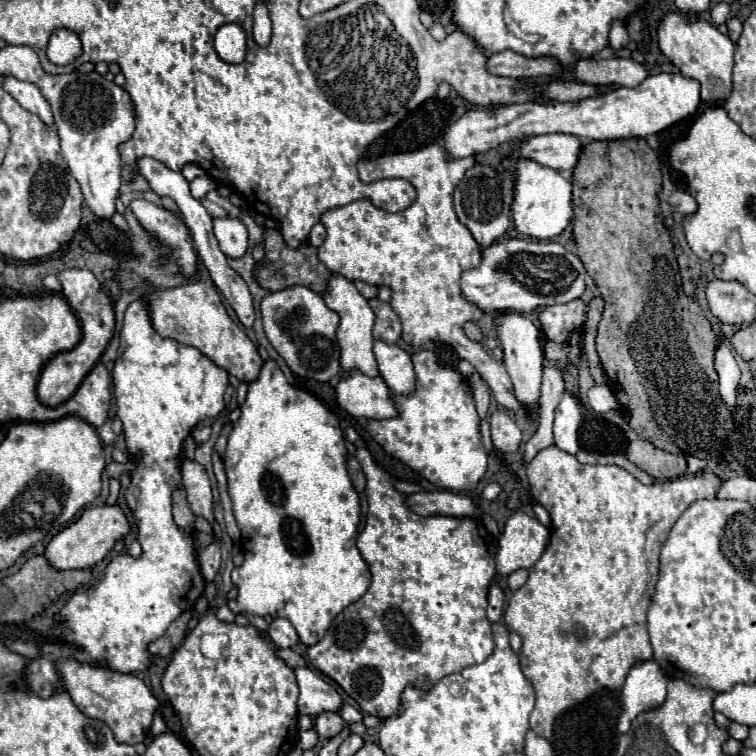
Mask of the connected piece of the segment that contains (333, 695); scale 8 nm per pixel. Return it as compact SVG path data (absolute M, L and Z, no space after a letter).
M295 668L299 684L299 714L319 716L321 712L339 712L343 706L341 694L333 684L323 680L311 668Z

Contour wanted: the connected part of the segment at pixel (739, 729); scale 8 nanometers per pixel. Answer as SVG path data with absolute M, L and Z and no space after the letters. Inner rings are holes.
M731 722L729 728L727 728L727 732L729 732L731 738L735 738L735 740L739 740L739 742L745 742L747 736L749 736L749 728L743 726L743 724L737 724L737 722Z

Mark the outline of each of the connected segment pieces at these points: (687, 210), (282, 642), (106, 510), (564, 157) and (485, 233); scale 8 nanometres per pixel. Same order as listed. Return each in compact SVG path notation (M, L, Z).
M675 192L669 200L669 204L681 212L683 216L689 216L689 214L695 214L697 212L697 202L695 198L689 194L689 192Z
M275 618L271 624L269 624L269 636L271 640L279 646L279 648L293 648L297 642L299 642L299 636L295 632L295 628L291 626L289 620L285 618Z
M93 506L93 508L87 508L77 522L69 524L57 536L53 536L43 556L57 570L91 568L97 562L101 562L107 556L107 552L113 548L113 544L119 538L123 538L129 530L131 526L127 522L127 516L121 512L119 506Z
M543 134L533 136L519 146L513 156L533 158L543 166L571 172L579 160L579 154L585 146L585 140L571 134Z
M477 164L471 170L467 170L465 178L459 182L455 190L455 212L459 220L469 228L475 242L481 248L491 246L497 238L501 238L507 232L509 226L509 212L513 202L513 178L515 174L511 170L495 172L489 166Z

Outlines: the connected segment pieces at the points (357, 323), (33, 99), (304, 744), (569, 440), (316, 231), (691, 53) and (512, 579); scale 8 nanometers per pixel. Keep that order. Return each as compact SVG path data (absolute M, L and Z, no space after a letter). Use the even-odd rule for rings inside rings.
M335 274L331 276L329 284L327 284L327 292L323 296L327 308L331 308L333 312L339 314L339 328L337 328L337 342L341 348L341 378L349 376L351 370L359 370L365 376L377 378L379 376L379 368L377 368L377 360L373 356L373 322L375 322L375 314L371 310L371 306L367 304L367 300L359 294L359 290L353 286L353 282L349 282L347 278Z
M5 76L5 78L3 78L3 90L9 92L25 110L37 114L45 124L53 126L51 108L49 108L47 100L43 98L43 94L39 92L39 88L37 88L35 84L17 80L17 78L13 78L13 76Z
M313 728L299 732L299 748L301 750L311 750L317 742L319 742L319 736L317 736L317 732Z
M563 392L555 408L555 424L553 424L555 446L559 446L563 452L575 454L579 450L579 424L581 424L579 402L569 392Z
M319 222L319 224L315 224L315 226L313 226L313 230L311 230L311 234L309 234L309 242L311 242L311 246L319 248L319 246L323 244L325 236L327 236L327 232L325 232L325 226L323 226L321 222Z
M679 12L665 14L661 26L659 26L659 48L661 52L681 70L685 78L693 78L701 84L701 100L705 102L723 102L731 94L733 82L733 54L735 44L729 40L729 36L721 34L715 26L705 22L699 16L683 16Z
M515 570L515 572L507 578L507 584L509 584L511 590L517 590L517 588L521 588L521 586L527 582L528 576L529 572L527 572L527 570Z

